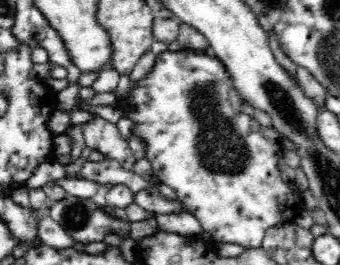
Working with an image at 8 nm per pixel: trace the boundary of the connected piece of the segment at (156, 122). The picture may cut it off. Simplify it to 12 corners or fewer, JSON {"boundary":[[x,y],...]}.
{"boundary":[[158,54],[120,107],[214,241],[261,248],[301,191],[225,66]]}

